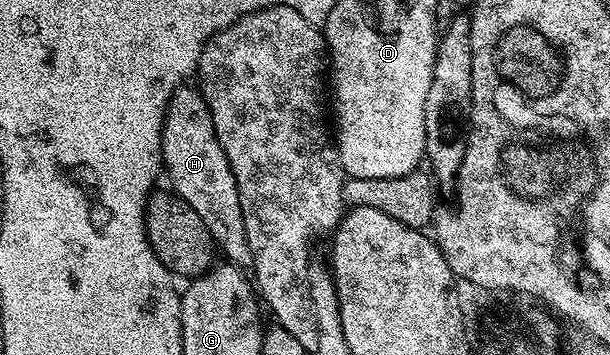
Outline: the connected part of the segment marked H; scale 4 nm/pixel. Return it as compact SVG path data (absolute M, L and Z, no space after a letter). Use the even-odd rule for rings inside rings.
M183 87L177 89L166 108L166 118L162 124L162 163L165 176L170 176L169 188L177 196L204 219L208 231L212 235L215 246L231 265L237 265L243 271L254 268L252 247L248 247L248 234L244 232L244 215L240 211L240 195L236 187L236 175L232 175L232 167L228 163L228 155L224 155L224 147L220 147L220 139L216 139L216 127L212 123L212 115L197 88Z

